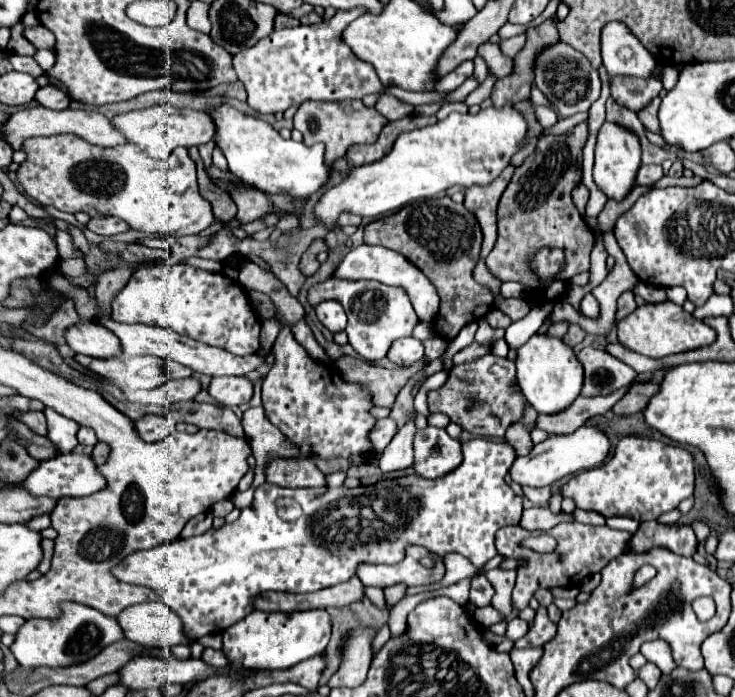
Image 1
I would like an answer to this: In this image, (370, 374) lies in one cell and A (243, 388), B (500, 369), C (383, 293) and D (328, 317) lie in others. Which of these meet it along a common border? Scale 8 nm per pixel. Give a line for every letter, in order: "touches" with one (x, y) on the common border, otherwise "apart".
A: apart
B: apart
C: touches (367, 360)
D: apart

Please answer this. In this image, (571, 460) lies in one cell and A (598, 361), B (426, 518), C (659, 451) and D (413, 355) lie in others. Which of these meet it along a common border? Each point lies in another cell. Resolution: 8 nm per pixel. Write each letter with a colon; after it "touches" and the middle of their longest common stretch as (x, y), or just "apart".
A: apart
B: touches (511, 464)
C: touches (592, 468)
D: apart

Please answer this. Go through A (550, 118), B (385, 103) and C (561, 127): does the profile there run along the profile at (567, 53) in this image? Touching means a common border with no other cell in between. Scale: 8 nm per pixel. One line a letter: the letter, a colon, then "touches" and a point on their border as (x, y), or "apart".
A: touches (555, 110)
B: apart
C: touches (573, 115)

